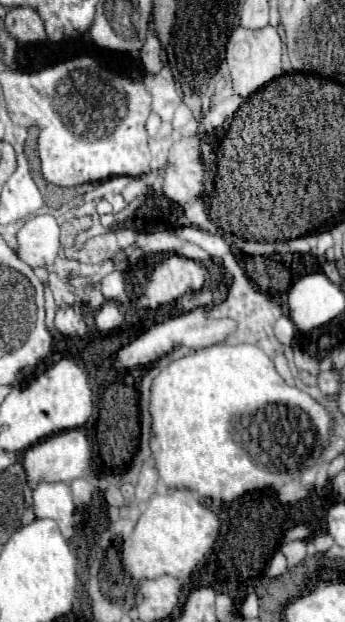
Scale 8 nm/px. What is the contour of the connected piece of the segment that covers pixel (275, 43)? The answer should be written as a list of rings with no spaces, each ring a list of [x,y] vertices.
[[[268,25],[258,31],[250,31],[244,27],[238,27],[238,31],[234,29],[226,43],[226,61],[228,61],[228,71],[232,77],[232,89],[242,97],[252,95],[262,85],[266,85],[268,81],[272,81],[274,77],[282,73],[280,57],[282,57],[282,41],[274,27]]]

